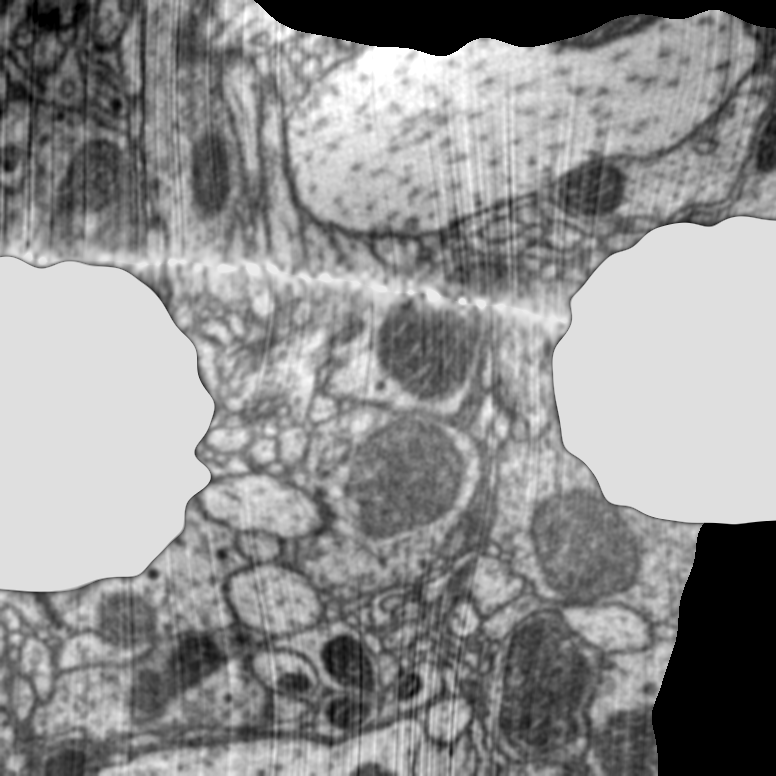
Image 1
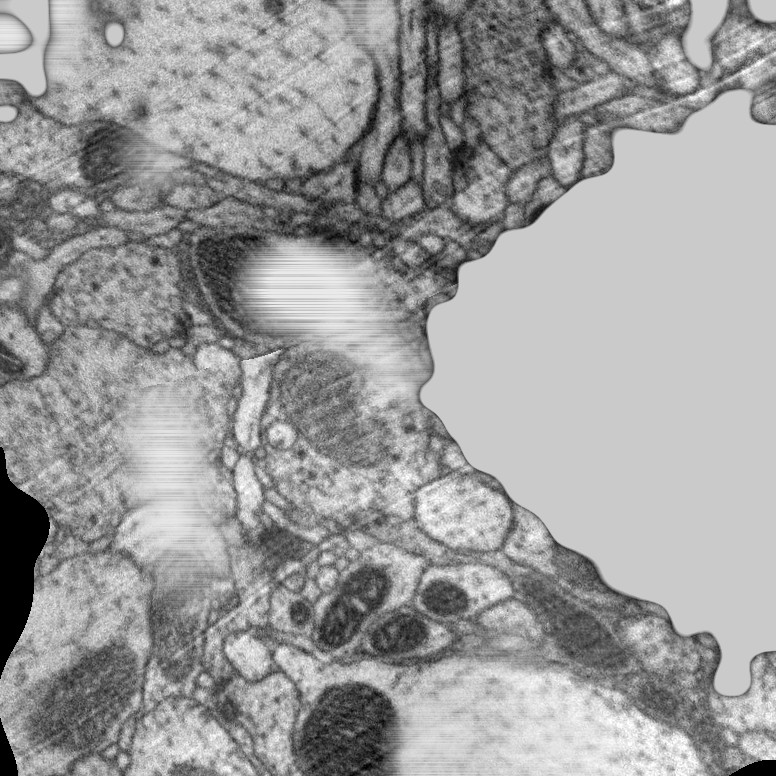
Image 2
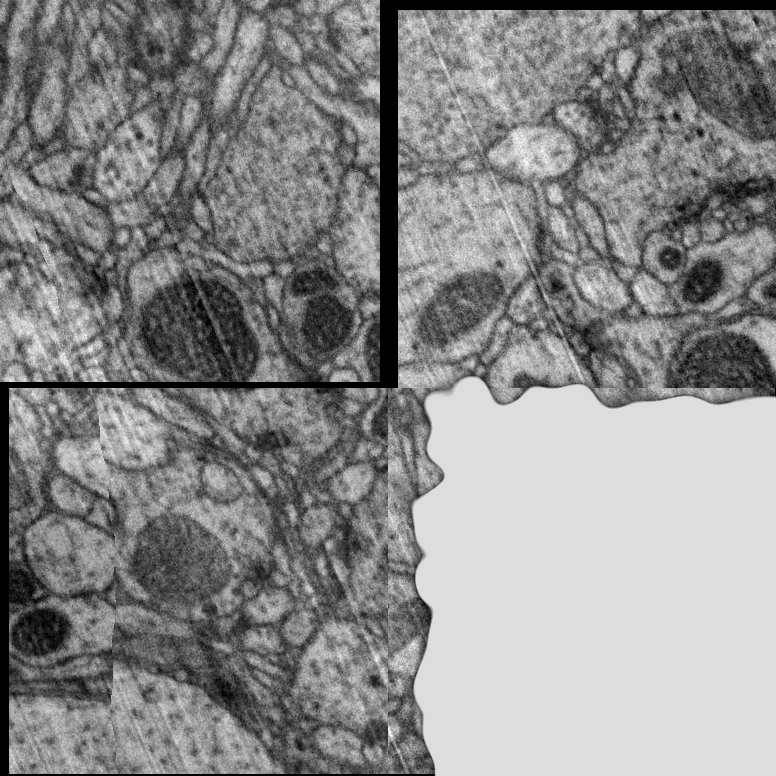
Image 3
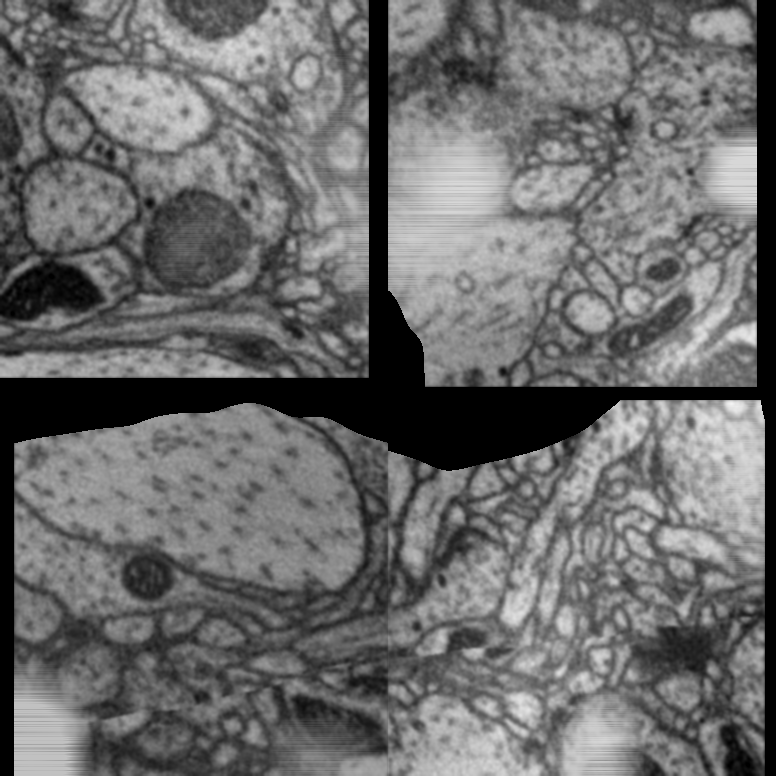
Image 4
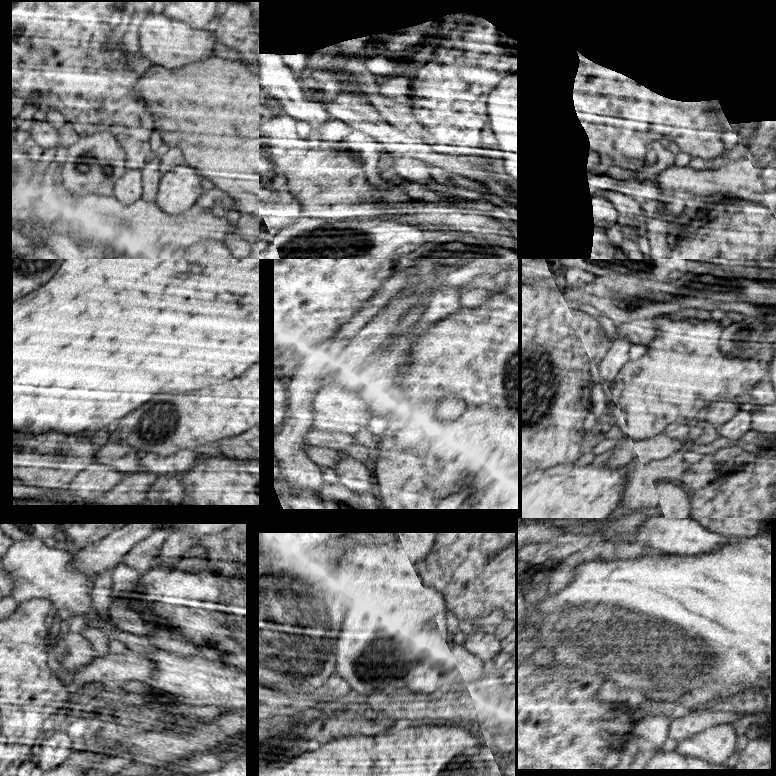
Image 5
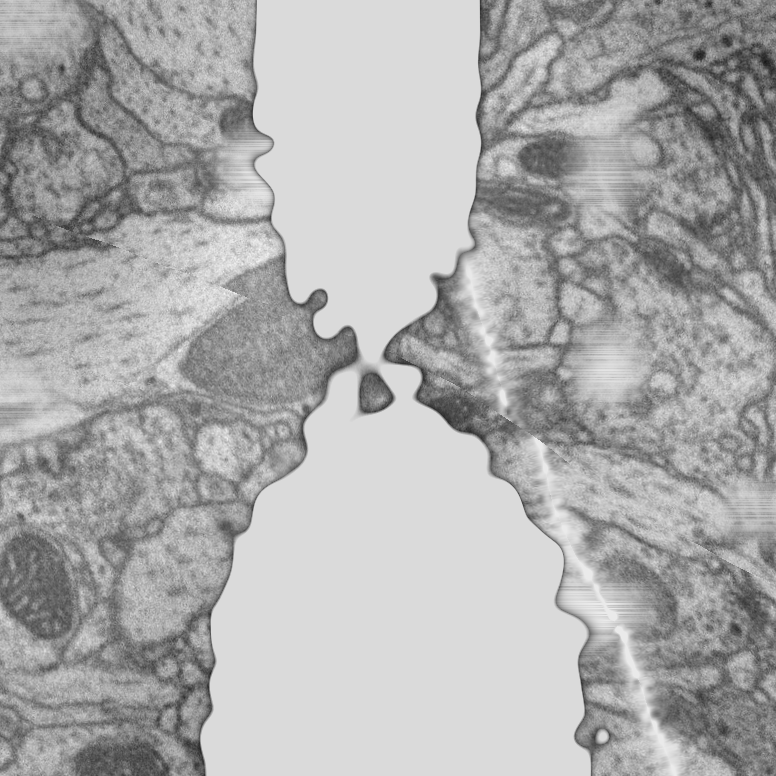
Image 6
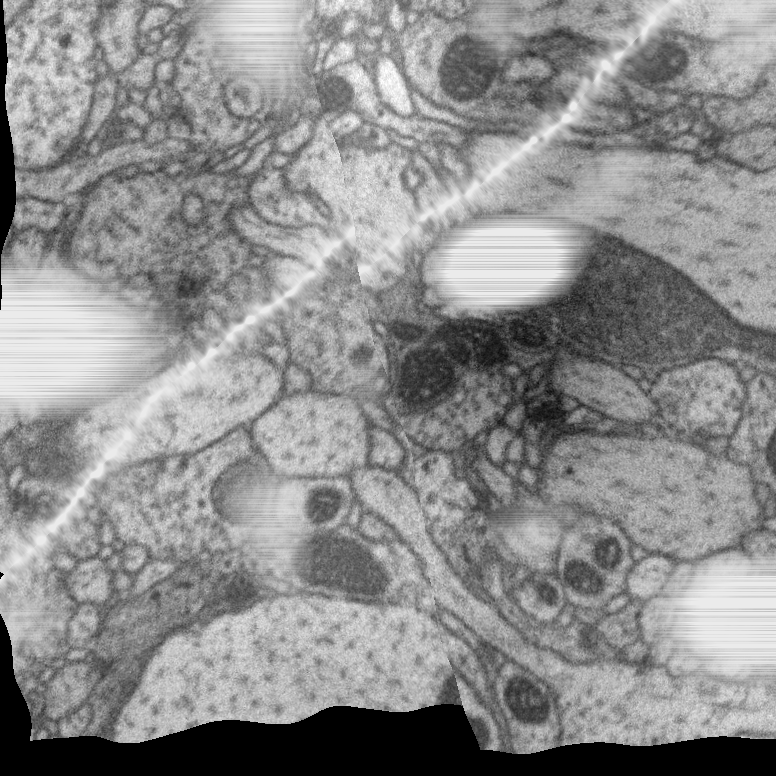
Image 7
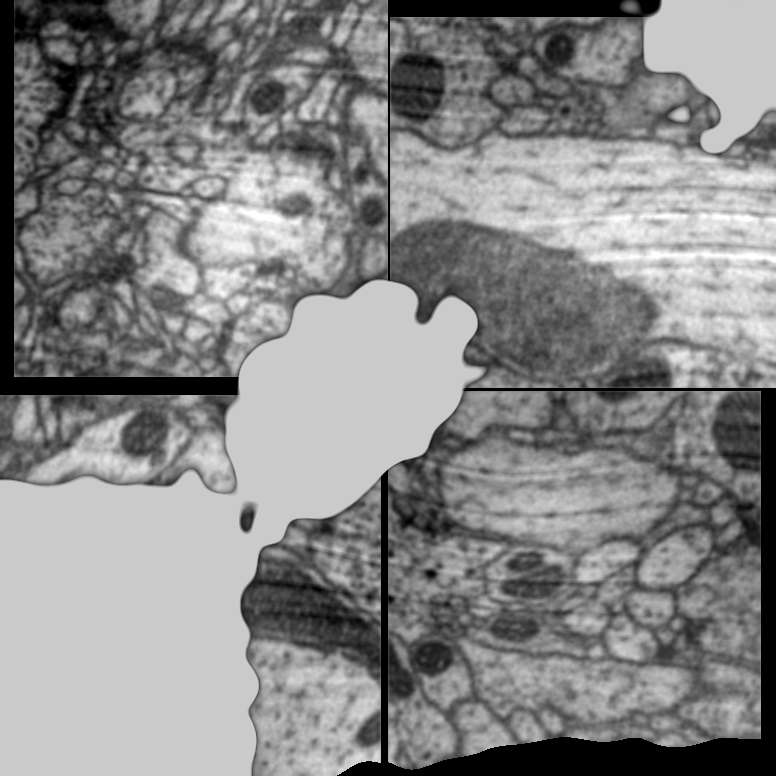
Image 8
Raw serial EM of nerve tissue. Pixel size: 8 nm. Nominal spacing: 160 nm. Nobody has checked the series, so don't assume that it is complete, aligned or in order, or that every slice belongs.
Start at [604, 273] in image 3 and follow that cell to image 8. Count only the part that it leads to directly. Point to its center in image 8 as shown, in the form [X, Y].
[665, 564]

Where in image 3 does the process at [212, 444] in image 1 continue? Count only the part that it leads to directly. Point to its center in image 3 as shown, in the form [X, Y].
[177, 412]

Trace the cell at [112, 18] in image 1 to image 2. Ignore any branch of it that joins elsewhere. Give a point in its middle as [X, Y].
[602, 1]

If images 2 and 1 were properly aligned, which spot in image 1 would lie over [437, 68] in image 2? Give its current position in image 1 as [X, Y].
[243, 131]

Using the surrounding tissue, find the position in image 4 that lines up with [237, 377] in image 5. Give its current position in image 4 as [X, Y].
[67, 532]

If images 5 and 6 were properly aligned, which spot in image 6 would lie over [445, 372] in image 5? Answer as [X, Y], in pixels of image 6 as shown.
[726, 366]

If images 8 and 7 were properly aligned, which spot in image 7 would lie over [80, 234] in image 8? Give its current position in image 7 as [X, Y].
[116, 207]

